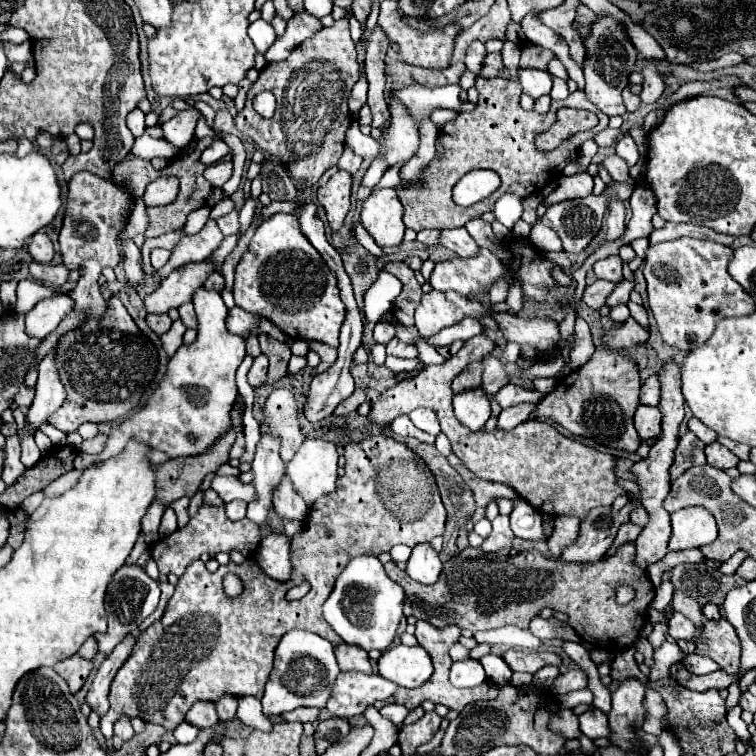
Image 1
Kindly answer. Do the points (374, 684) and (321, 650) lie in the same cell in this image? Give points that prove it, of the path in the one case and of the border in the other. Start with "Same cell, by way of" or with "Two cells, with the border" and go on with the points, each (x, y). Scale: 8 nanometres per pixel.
Two cells, with the border (326, 707), (326, 704), (330, 699), (331, 691), (333, 690), (334, 684), (336, 683), (336, 680), (338, 679), (338, 676), (341, 674), (341, 672)

